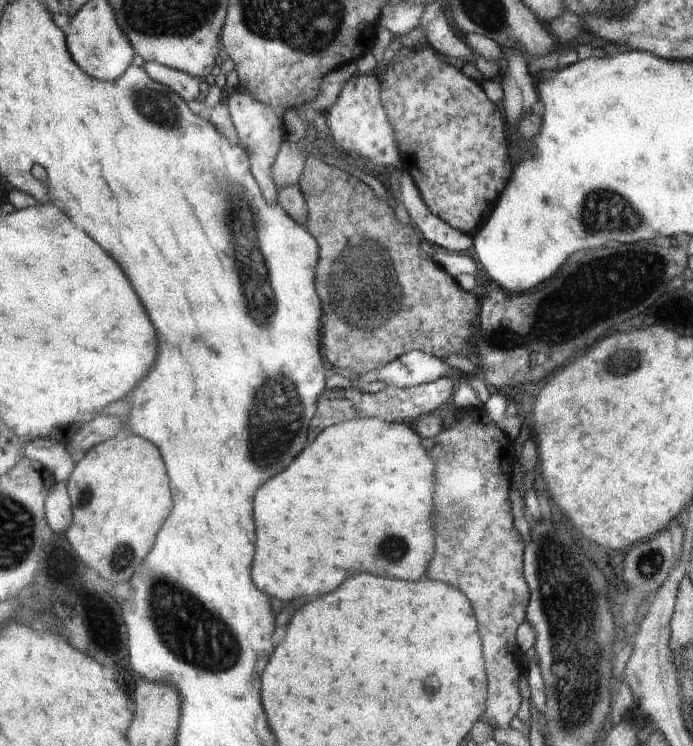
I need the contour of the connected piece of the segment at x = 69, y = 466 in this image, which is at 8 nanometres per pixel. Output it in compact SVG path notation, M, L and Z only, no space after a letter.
M37 439L24 444L24 454L25 458L39 461L52 472L57 483L67 483L76 465L69 456L68 448L55 439Z

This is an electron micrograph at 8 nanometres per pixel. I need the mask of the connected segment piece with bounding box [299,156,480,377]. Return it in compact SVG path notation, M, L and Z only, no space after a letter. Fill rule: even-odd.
M310 156L306 160L306 165L300 178L300 189L304 192L309 211L308 218L308 229L311 234L315 236L320 244L320 259L318 264L318 276L316 277L316 289L318 290L321 300L323 300L323 348L324 354L327 355L329 365L334 368L335 371L346 373L353 373L358 375L364 375L366 372L371 372L372 370L380 369L384 367L385 364L389 364L391 360L407 354L407 352L413 352L413 350L421 350L423 352L435 355L440 359L445 359L450 355L461 355L462 357L467 357L469 359L474 359L476 350L473 340L473 335L475 334L475 327L480 316L480 296L473 294L473 291L465 291L459 284L455 277L448 271L445 270L440 264L437 264L429 256L427 252L423 251L423 248L419 246L419 243L423 241L423 238L419 234L417 228L412 225L408 226L403 224L393 211L393 203L387 204L383 200L377 198L377 194L373 192L365 182L351 176L347 172L343 172L341 168L336 168L315 158L315 156ZM357 282L359 284L365 284L361 286L361 300L357 302Z

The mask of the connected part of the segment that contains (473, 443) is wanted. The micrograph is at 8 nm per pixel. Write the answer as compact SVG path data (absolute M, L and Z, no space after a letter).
M484 407L476 408L473 410L459 410L458 421L454 427L450 429L445 428L434 438L434 446L430 452L435 452L435 460L439 460L439 488L435 492L435 504L439 504L439 548L435 550L435 560L431 562L431 566L428 569L427 578L431 578L434 581L445 582L445 584L451 584L455 586L461 592L464 592L471 604L474 606L474 613L478 618L480 632L482 634L484 652L486 656L486 671L488 676L488 688L489 696L487 699L487 712L483 722L489 724L493 730L509 730L511 728L511 722L513 718L519 714L519 708L521 708L521 692L519 692L519 678L521 674L524 674L521 670L521 652L519 652L518 645L518 630L519 627L526 621L527 607L532 597L530 585L526 581L524 554L526 543L523 541L519 530L515 528L515 520L513 520L513 506L511 506L511 496L509 496L509 490L511 490L513 465L517 463L516 450L513 447L514 439L507 436L507 433L490 417L487 409Z

